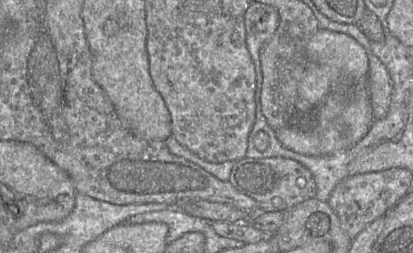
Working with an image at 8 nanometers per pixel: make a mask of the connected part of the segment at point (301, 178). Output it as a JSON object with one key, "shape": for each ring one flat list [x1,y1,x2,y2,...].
{"shape":[[281,157,243,158,234,164,229,182,239,192,254,199,261,212,285,211,316,195,311,172,299,162]]}

